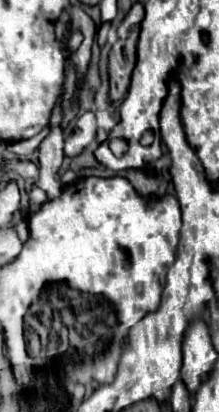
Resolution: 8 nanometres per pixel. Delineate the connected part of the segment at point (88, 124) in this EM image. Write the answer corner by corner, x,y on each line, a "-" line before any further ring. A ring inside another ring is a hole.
86,111
84,115
80,115
74,121
72,131
66,135
64,153
68,157
76,157
86,145
92,143
94,137
96,137
96,117
94,117
92,111

